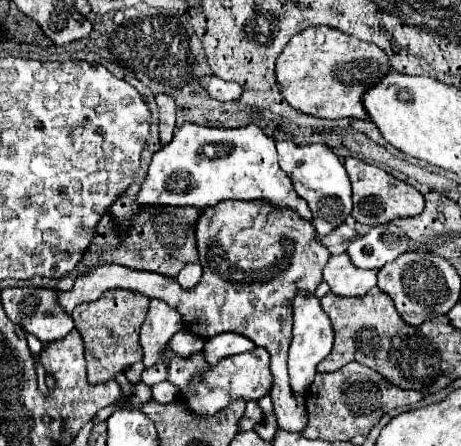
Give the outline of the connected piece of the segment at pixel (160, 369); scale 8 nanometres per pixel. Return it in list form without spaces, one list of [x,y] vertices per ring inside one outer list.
[[[162,359],[162,361],[158,361],[154,367],[146,369],[146,371],[142,373],[142,381],[144,381],[146,385],[156,385],[156,383],[160,383],[160,381],[166,381],[166,379],[168,379],[168,363],[170,363],[170,359]]]

